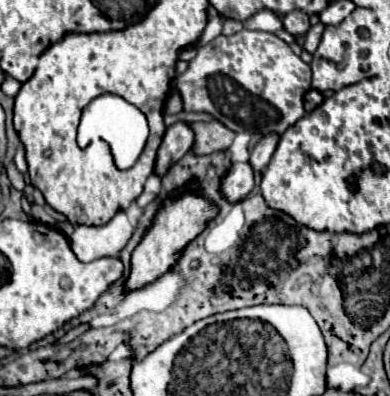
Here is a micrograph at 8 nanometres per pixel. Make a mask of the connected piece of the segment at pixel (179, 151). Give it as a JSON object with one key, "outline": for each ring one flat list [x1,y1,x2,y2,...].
{"outline":[[178,121,178,123,170,125,164,133,164,139,162,139,160,147,158,147,154,173,158,177,164,177,166,171,190,151,192,143,194,143,194,133,186,123]]}

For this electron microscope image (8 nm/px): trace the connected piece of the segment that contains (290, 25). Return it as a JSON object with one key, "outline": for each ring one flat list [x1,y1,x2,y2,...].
{"outline":[[292,11,290,15,284,17,282,23,284,23,284,29,286,29,290,35,294,35,294,37,306,35,306,31,310,29,308,15,306,15,304,11]]}

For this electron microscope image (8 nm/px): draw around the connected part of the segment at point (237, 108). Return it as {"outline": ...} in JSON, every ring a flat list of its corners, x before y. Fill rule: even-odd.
{"outline":[[240,31,230,37,218,35,208,45,200,47,196,57,188,63,188,69,178,77,176,89,186,103,186,111,208,113,222,125,232,131,248,131,248,133,276,133,282,135,290,125,294,125,306,111,304,111,304,93,310,89,310,65,306,65,282,39,274,33,264,31]]}

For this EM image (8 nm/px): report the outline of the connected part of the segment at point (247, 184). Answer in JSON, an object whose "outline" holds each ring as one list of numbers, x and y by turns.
{"outline":[[234,163,220,181,220,193,228,203,238,203,254,187,254,171,248,163]]}

